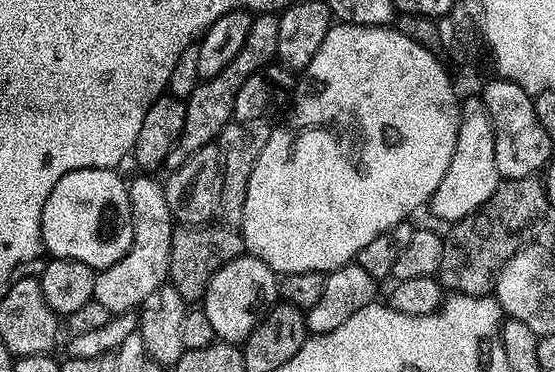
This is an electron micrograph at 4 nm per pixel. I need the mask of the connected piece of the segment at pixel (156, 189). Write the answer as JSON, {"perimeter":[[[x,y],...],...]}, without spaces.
{"perimeter":[[[141,176],[128,183],[133,217],[133,239],[131,248],[123,260],[111,264],[105,270],[96,271],[93,301],[103,304],[110,315],[128,314],[144,307],[145,301],[160,286],[166,285],[171,260],[171,236],[175,229],[173,213],[167,208],[165,187],[153,176]]]}

